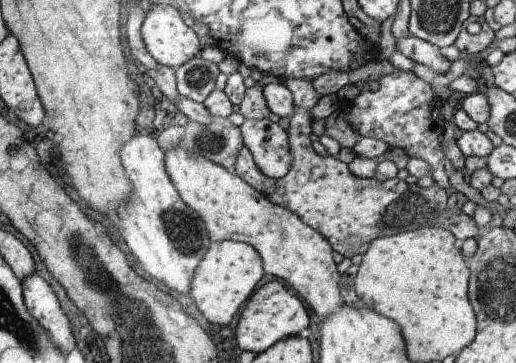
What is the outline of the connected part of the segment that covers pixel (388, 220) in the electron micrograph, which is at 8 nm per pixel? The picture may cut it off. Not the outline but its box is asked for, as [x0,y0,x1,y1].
[235,77,474,259]

